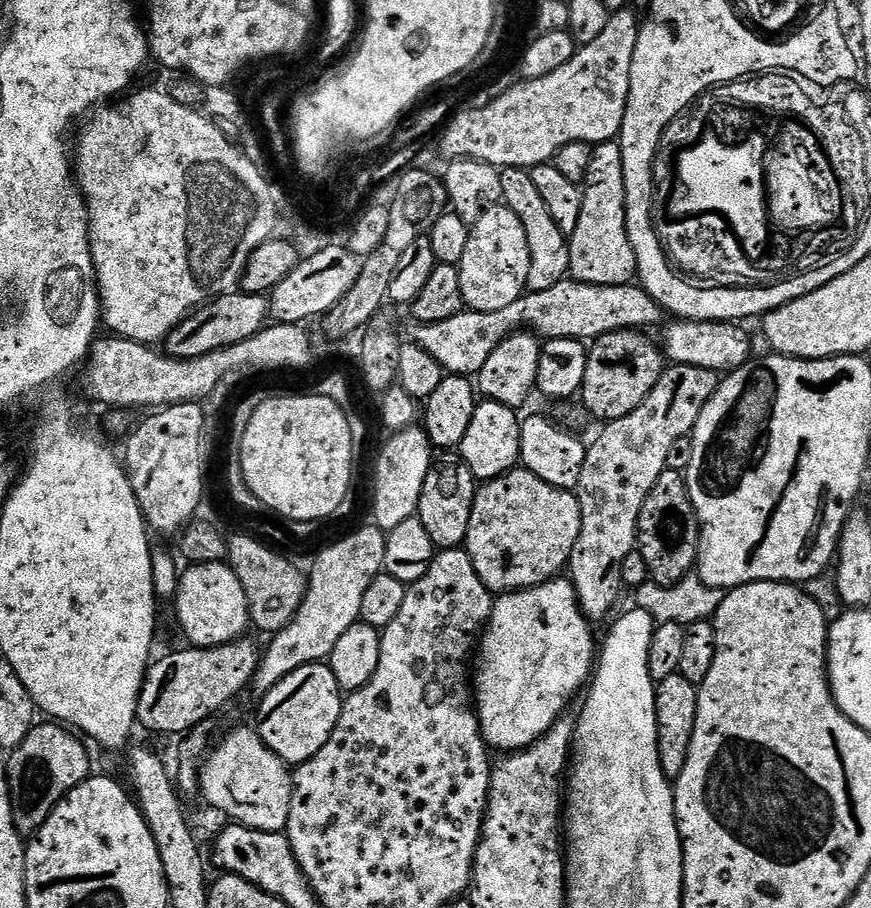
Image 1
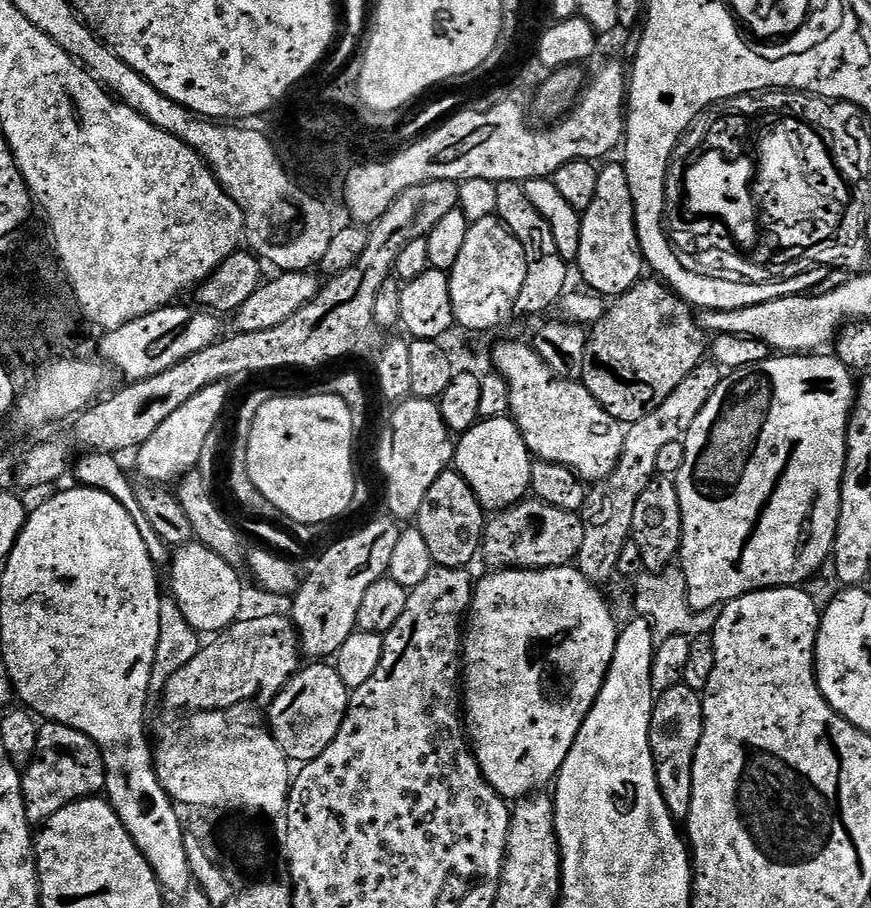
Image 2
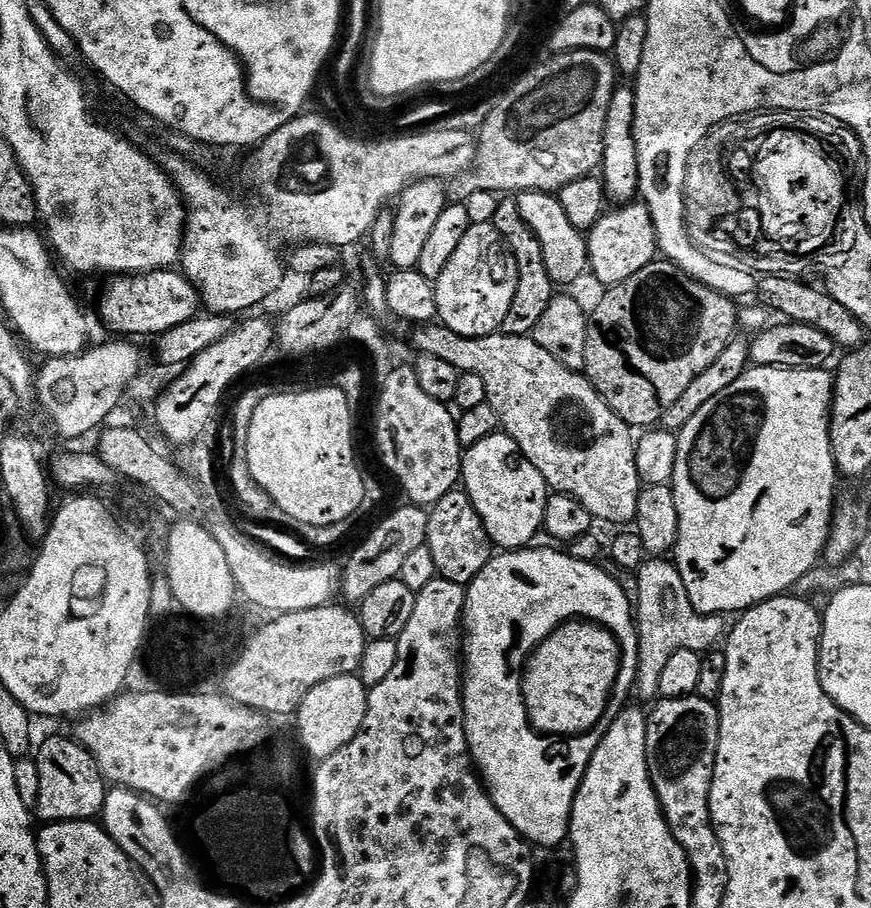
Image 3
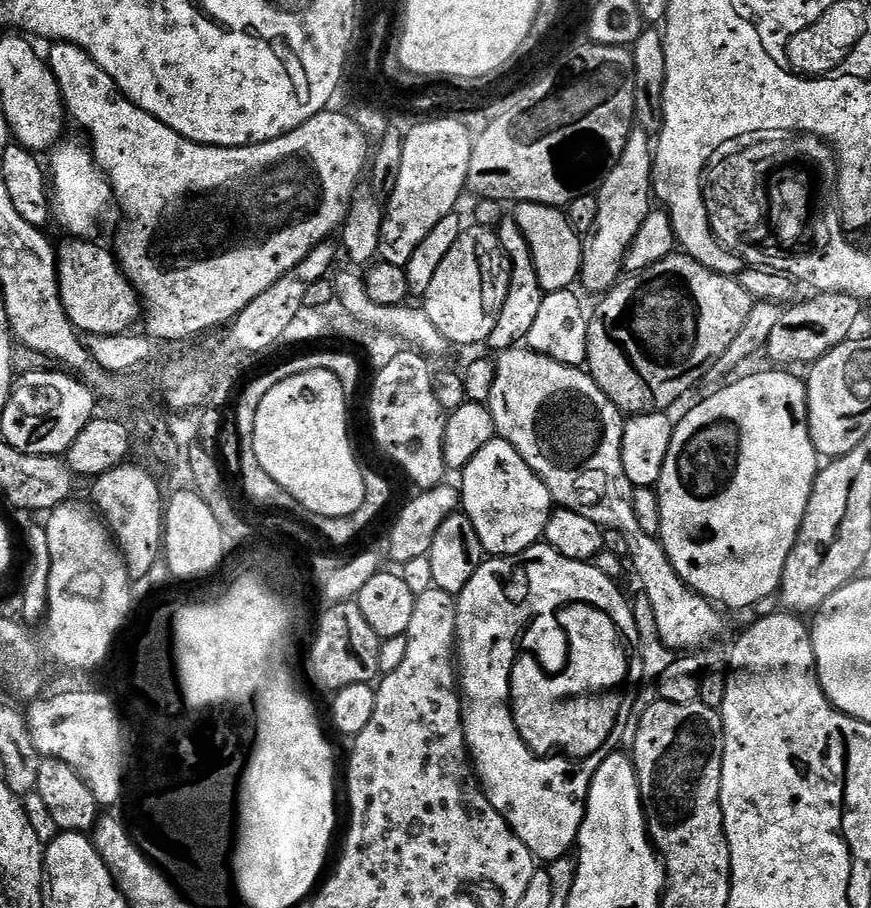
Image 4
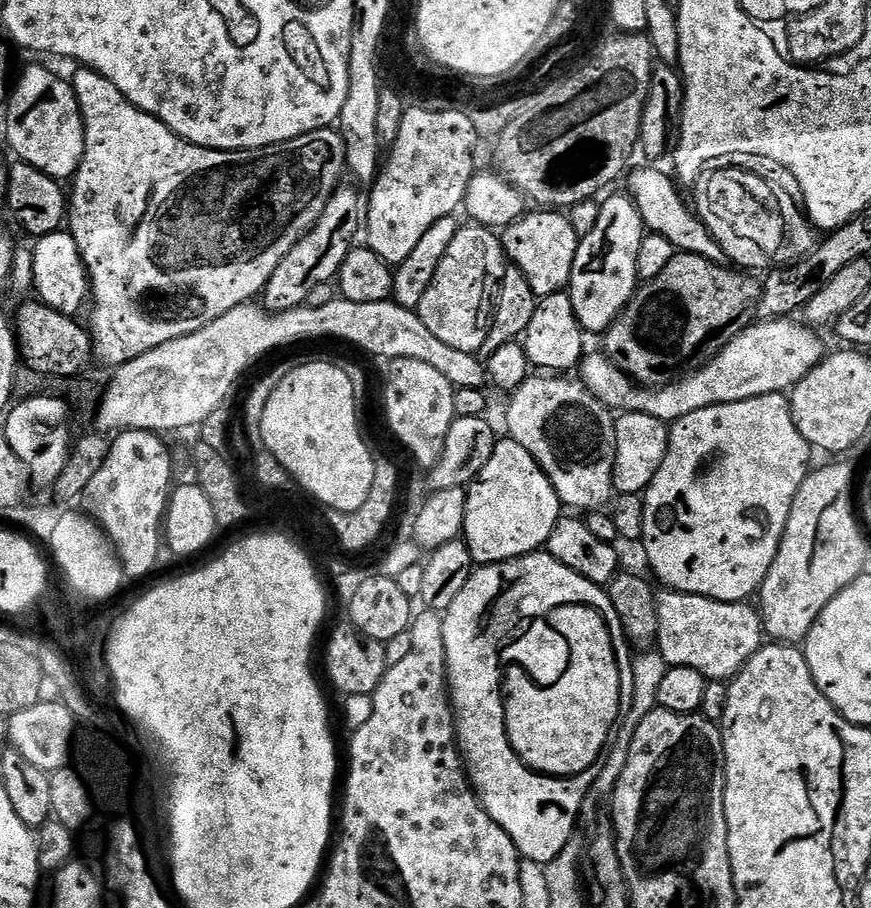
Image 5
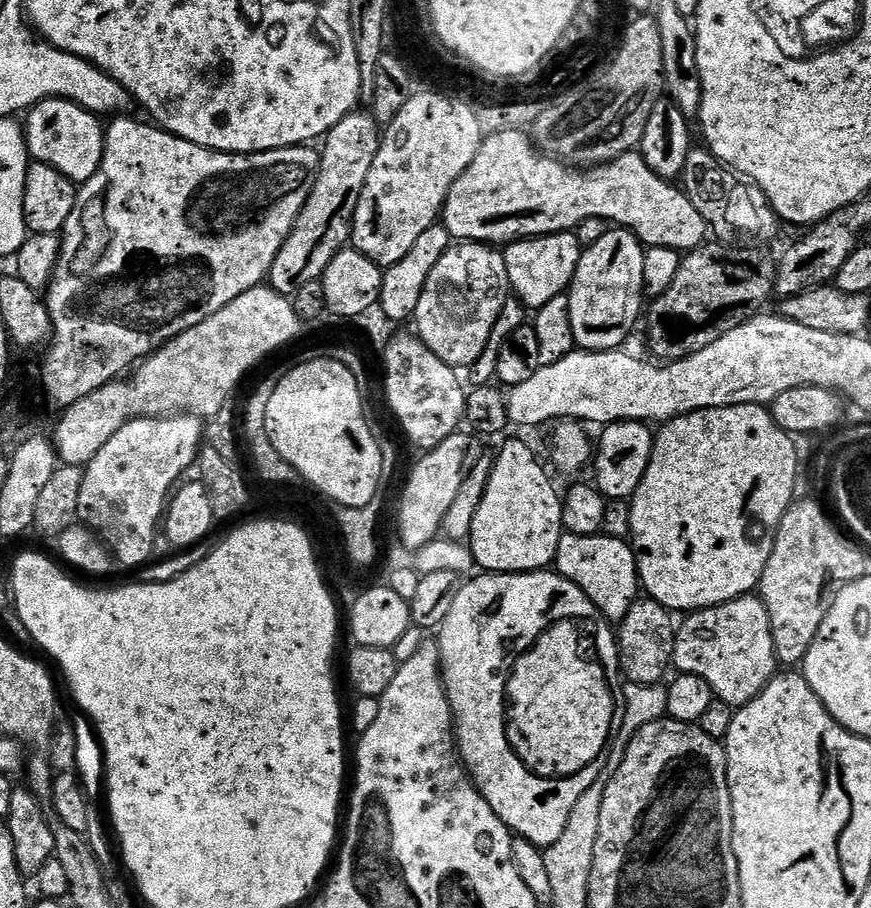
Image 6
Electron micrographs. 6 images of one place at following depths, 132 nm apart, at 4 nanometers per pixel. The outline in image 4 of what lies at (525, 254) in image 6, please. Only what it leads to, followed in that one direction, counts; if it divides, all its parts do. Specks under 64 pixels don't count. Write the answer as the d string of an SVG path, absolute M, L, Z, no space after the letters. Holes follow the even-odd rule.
M545 204L515 205L514 222L524 235L528 244L527 255L534 262L534 270L538 274L538 282L545 293L562 292L573 287L580 279L580 263L584 257L582 238L572 229L567 215L559 208L551 208Z

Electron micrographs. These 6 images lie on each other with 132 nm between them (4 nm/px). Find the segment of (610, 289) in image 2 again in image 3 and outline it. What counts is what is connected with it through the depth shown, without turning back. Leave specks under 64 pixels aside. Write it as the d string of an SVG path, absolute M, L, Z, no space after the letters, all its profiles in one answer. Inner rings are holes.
M624 202L613 210L605 211L604 217L587 233L588 267L591 275L596 275L604 283L611 286L630 278L630 274L638 274L647 264L657 259L656 231L650 218L650 210L643 202Z

